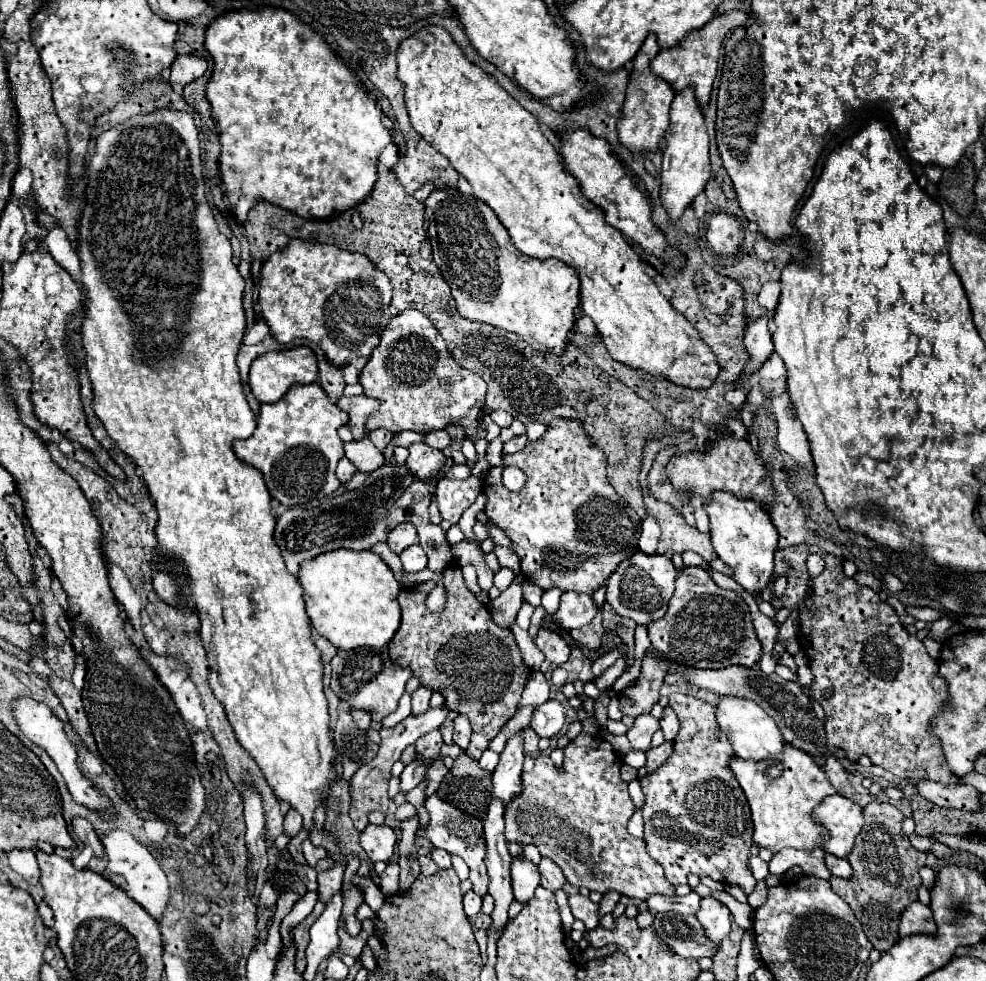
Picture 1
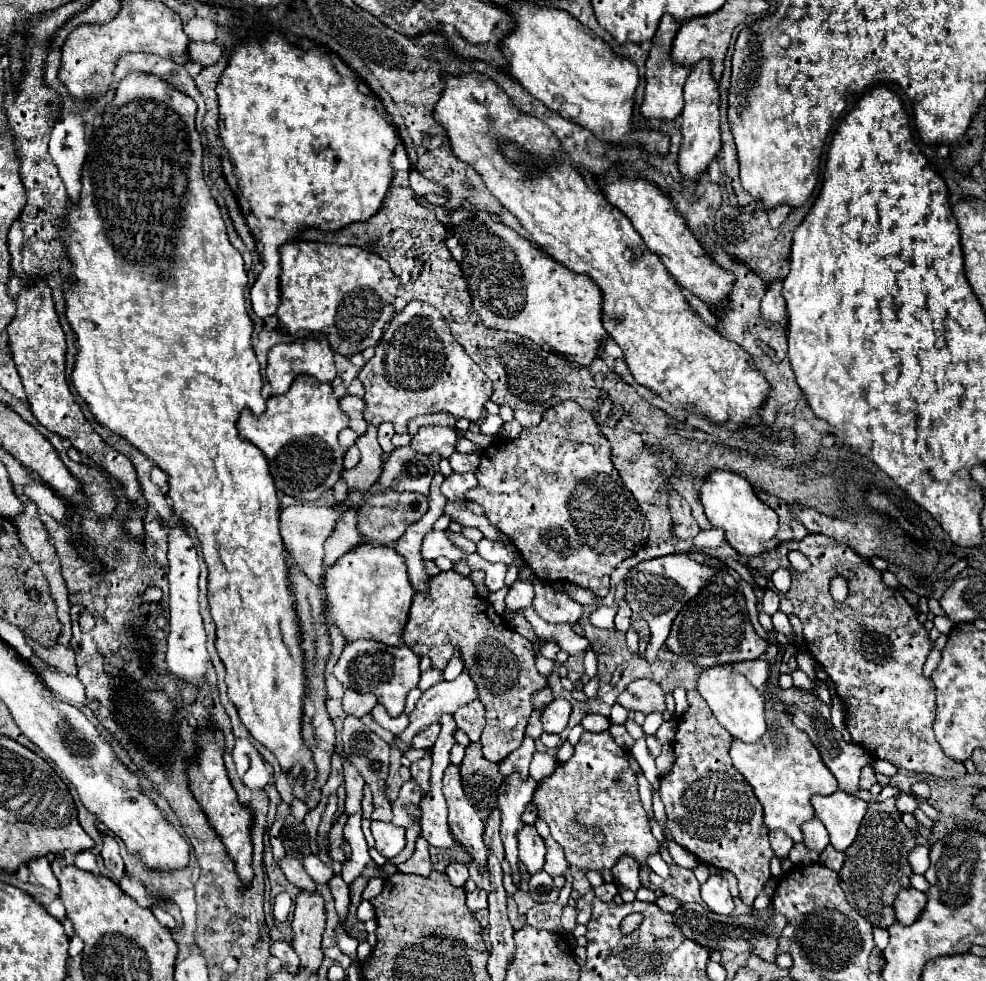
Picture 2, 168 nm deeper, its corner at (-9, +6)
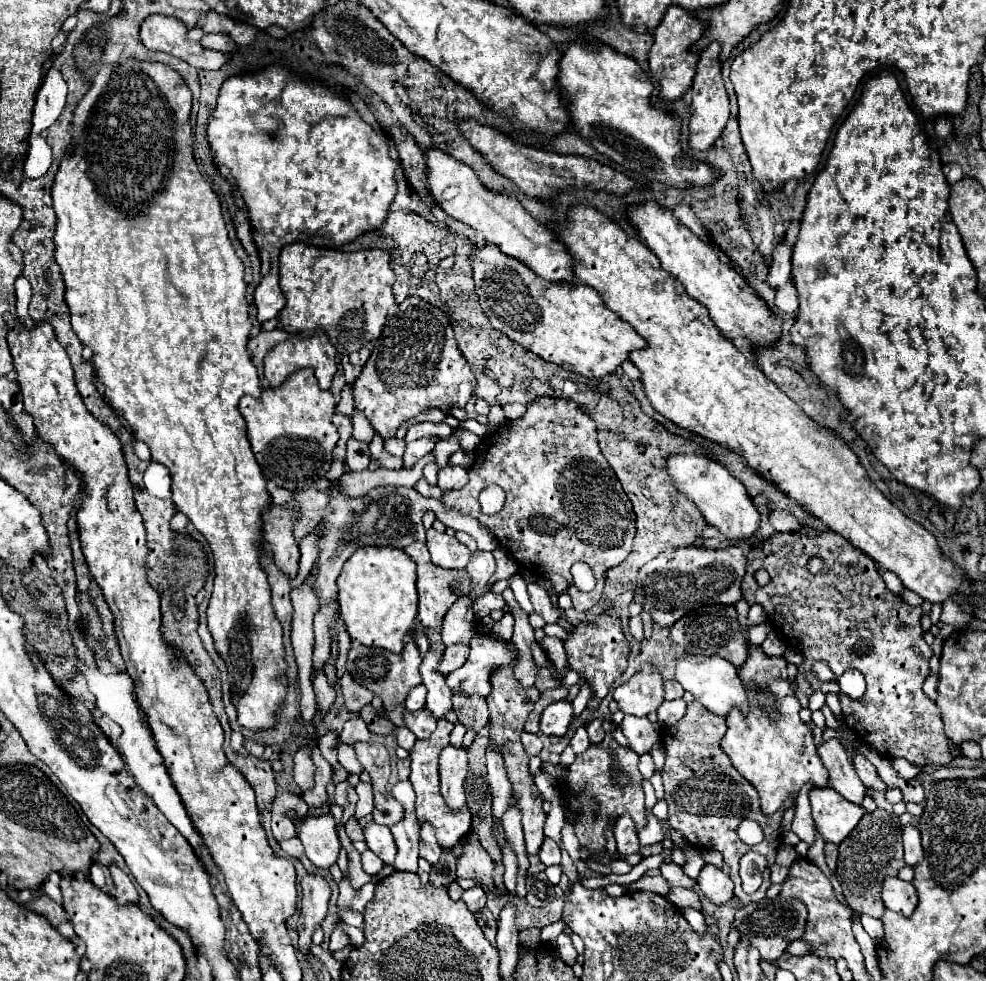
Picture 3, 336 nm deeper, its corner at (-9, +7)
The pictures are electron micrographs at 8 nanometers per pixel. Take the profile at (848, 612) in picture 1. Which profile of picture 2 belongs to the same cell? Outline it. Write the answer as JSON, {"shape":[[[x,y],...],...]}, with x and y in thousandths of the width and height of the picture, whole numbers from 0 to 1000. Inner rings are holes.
{"shape":[[[818,545],[812,551],[792,554],[790,558],[778,562],[776,566],[764,568],[760,576],[768,578],[768,582],[776,590],[782,590],[782,584],[788,578],[796,578],[802,582],[804,594],[798,604],[788,602],[782,592],[780,592],[780,600],[784,600],[792,611],[790,623],[798,627],[806,625],[812,631],[814,649],[816,649],[820,666],[829,672],[829,676],[837,682],[837,686],[849,698],[849,708],[853,710],[857,719],[857,727],[859,727],[857,737],[859,737],[859,745],[863,747],[865,757],[873,759],[881,770],[889,774],[898,774],[912,784],[920,784],[928,788],[942,788],[956,794],[981,790],[977,778],[969,778],[956,768],[944,743],[946,733],[948,733],[948,698],[942,690],[936,688],[936,678],[944,664],[940,641],[930,633],[930,623],[918,613],[918,609],[910,600],[904,600],[896,594],[894,584],[889,580],[885,580],[877,570],[873,570],[865,560],[853,554],[847,554],[847,549],[837,547],[837,545]],[[802,560],[808,560],[820,568],[825,578],[818,584],[808,584],[800,576],[798,564]],[[849,584],[855,586],[861,594],[861,609],[855,615],[845,613],[841,607],[841,590]]]}

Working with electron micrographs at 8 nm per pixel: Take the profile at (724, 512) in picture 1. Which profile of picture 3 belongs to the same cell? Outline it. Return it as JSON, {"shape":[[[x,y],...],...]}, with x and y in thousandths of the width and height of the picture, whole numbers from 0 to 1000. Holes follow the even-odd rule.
{"shape":[[[678,463],[674,475],[683,495],[707,516],[717,534],[725,536],[739,550],[754,550],[766,544],[770,522],[760,508],[756,495],[745,485],[741,485],[737,477],[713,463]]]}

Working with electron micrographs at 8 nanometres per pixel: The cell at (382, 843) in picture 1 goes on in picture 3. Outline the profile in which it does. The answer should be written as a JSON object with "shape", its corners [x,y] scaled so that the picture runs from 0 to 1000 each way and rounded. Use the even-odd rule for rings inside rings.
{"shape":[[[374,838],[370,844],[368,844],[368,850],[370,850],[370,858],[374,862],[374,866],[384,873],[390,881],[399,883],[401,879],[401,869],[403,869],[403,862],[401,862],[401,856],[397,852],[397,846],[392,842],[386,842],[382,838]]]}

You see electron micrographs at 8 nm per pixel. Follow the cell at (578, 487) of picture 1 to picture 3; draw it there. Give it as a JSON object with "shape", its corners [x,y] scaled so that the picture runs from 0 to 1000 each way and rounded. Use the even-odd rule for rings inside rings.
{"shape":[[[547,404],[545,408],[541,408],[541,412],[534,414],[528,426],[514,428],[510,434],[506,434],[496,444],[492,444],[488,453],[482,457],[482,473],[476,477],[476,491],[468,499],[451,502],[447,512],[453,518],[463,520],[468,524],[476,524],[484,528],[490,536],[494,536],[504,548],[506,557],[516,559],[518,567],[541,587],[563,583],[575,589],[579,595],[577,608],[585,624],[593,624],[608,614],[614,597],[614,583],[630,575],[638,567],[642,557],[642,542],[644,542],[642,516],[636,504],[632,502],[618,471],[612,467],[608,459],[603,430],[577,406]],[[498,493],[504,493],[512,499],[514,512],[508,522],[500,526],[492,526],[488,522],[484,508],[486,502]],[[583,573],[597,575],[605,589],[605,597],[595,606],[587,603],[581,597],[581,589],[577,581]]]}

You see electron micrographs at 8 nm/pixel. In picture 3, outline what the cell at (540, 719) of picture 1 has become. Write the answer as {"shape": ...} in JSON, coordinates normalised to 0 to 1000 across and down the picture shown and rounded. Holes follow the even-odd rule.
{"shape":[[[573,714],[561,716],[551,724],[547,742],[553,750],[573,750],[577,738],[579,738],[579,730],[581,730],[581,722],[577,716],[573,716]]]}

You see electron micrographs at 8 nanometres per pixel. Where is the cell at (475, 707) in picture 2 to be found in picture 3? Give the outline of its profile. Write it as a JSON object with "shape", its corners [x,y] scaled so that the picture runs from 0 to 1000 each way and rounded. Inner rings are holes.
{"shape":[[[461,705],[459,724],[463,726],[466,736],[470,736],[474,742],[480,742],[484,746],[492,742],[496,736],[492,709],[468,709],[468,705]]]}

